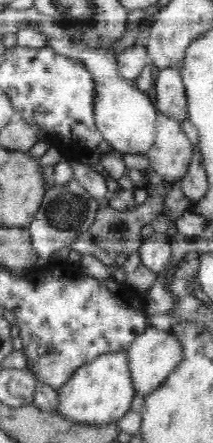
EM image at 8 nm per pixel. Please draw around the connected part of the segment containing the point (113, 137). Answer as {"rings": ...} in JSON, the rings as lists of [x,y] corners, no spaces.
{"rings":[[[38,24],[38,32],[48,38],[48,47],[58,54],[79,60],[89,68],[95,82],[93,104],[94,120],[104,140],[121,154],[146,154],[155,143],[157,116],[159,111],[140,89],[132,82],[123,79],[116,65],[116,54],[112,50],[82,49],[66,34],[66,26],[58,24]]]}

